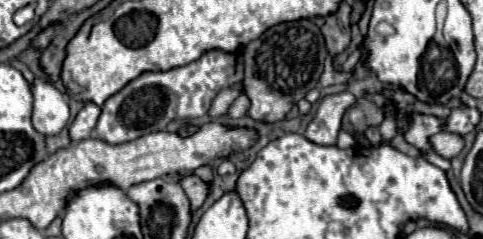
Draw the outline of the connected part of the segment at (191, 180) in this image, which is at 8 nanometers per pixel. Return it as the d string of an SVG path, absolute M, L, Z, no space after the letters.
M194 173L184 175L180 179L180 185L182 185L182 189L184 189L184 193L186 193L188 201L190 201L190 209L196 211L198 207L202 207L202 203L208 197L208 185L200 177L196 177Z

